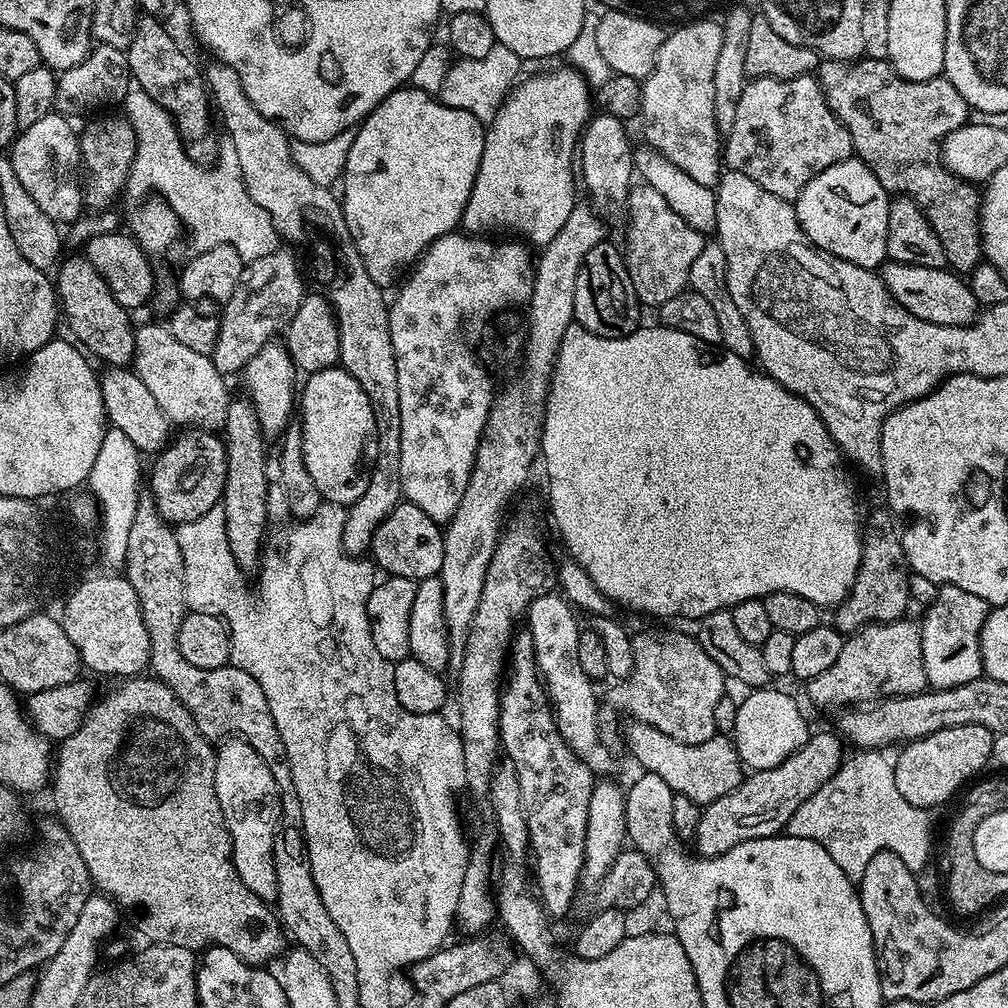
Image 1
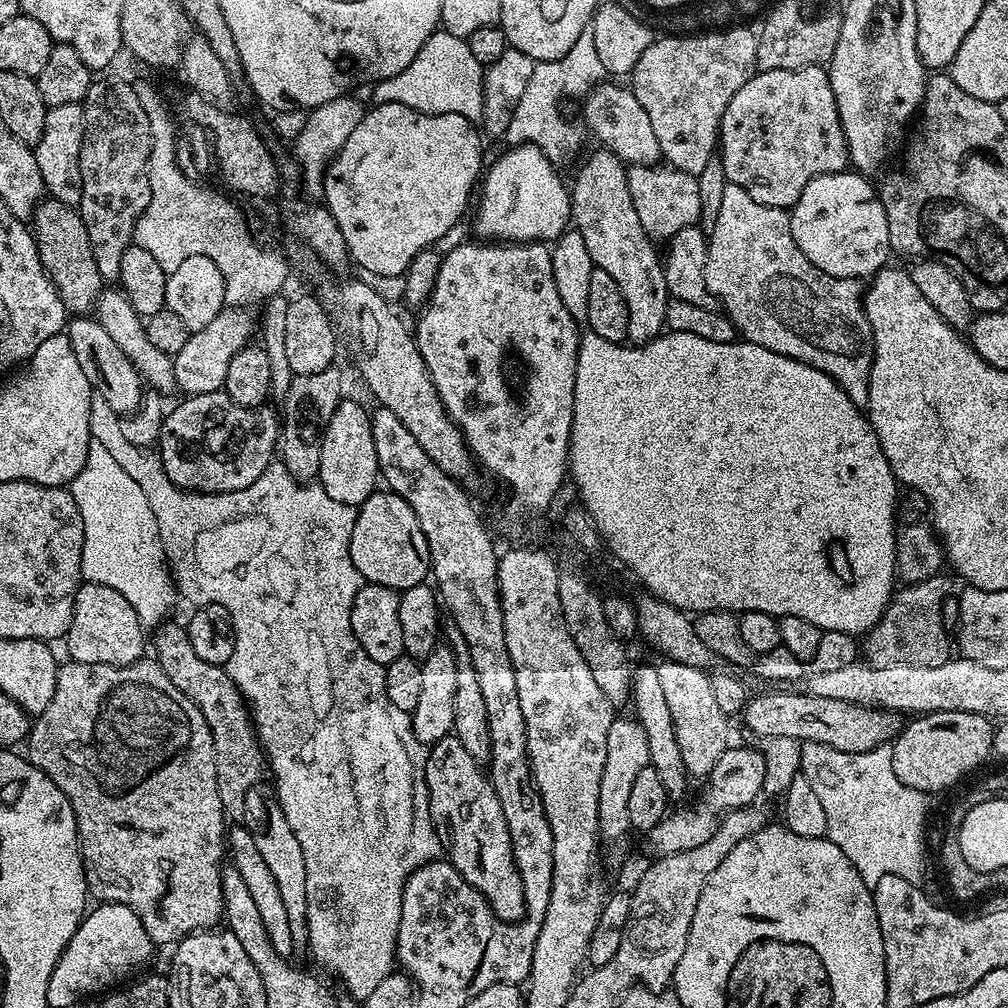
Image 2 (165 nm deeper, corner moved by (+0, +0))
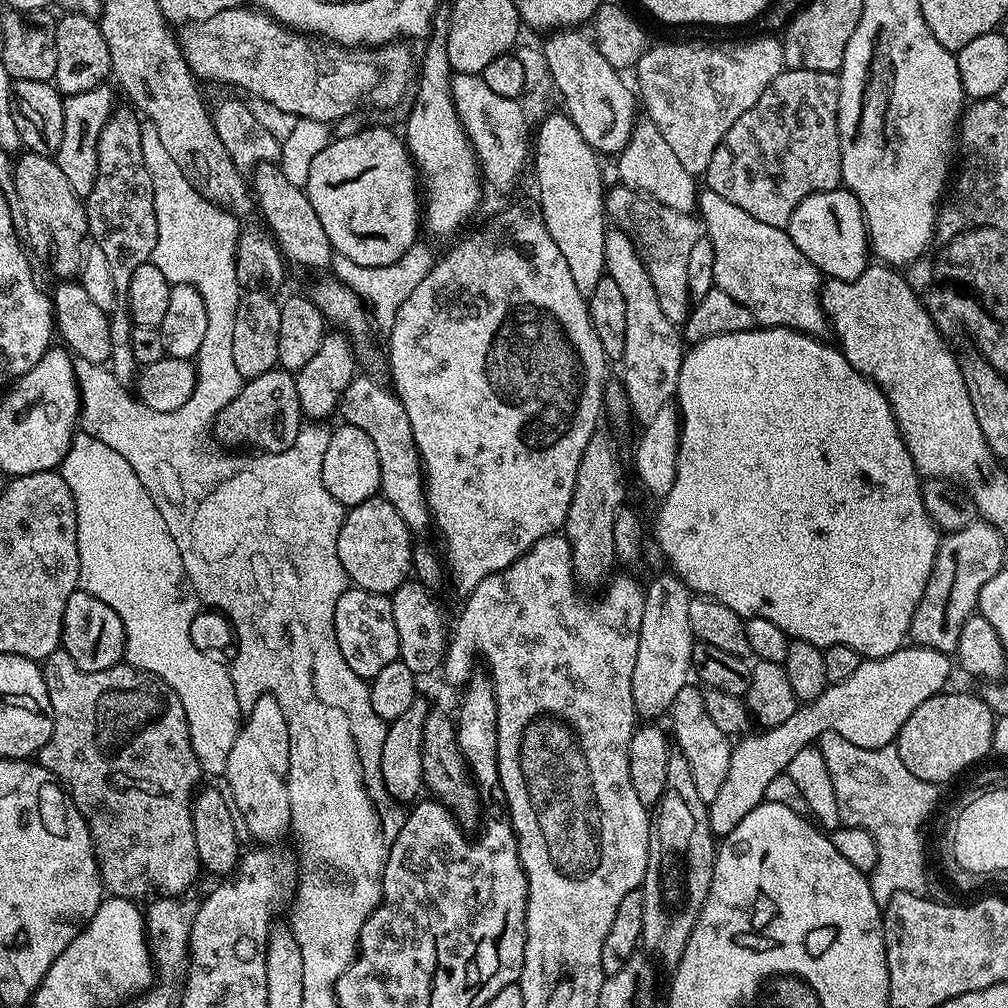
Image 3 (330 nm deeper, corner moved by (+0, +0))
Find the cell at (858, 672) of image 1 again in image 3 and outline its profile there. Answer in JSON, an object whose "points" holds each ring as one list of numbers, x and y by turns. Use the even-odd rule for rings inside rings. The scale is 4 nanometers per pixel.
{"points":[[977,518,962,526,962,530,947,533,941,539,926,590,914,610,910,633,913,645,955,653,962,626,977,611,976,603,982,586,986,586,986,582,990,582,990,578,994,578,994,574,1005,567,1004,540,1000,532,997,525]]}

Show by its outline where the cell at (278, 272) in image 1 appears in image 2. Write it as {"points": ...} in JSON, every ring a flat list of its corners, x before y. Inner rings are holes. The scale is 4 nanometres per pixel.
{"points":[[225,306,218,314,218,318,210,322,210,326,189,335,186,346,178,350,172,361,176,386,181,393,184,391,188,396,197,396,223,389,226,370,234,359,234,354,248,347,258,328,257,317,255,315,252,317,248,312,251,311,244,306]]}

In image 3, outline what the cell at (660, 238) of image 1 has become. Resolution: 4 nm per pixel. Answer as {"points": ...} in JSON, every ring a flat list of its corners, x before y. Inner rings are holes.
{"points":[[649,118,637,119,632,127,626,146,618,153,616,172,620,175,619,183,625,188,633,188,635,192,643,192,653,200,662,202,662,206,670,206,679,212,691,213,698,204,697,177,691,176,678,162,674,150,670,150,666,138,662,138,662,130,654,126]]}

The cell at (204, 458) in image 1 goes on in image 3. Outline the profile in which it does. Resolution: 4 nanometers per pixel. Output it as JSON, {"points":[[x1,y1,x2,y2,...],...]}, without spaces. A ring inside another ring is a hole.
{"points":[[277,366,266,374,251,377,244,388,216,416,214,436,225,440,225,445,253,444,253,449,265,452,281,452,298,438,302,427,302,413,298,402,298,386,296,377,291,372,285,372]]}

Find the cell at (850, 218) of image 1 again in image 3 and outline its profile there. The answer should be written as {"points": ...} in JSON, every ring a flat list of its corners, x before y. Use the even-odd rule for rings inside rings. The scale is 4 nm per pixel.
{"points":[[843,186,821,190,796,204,786,229,789,238,806,254,808,261,825,277,853,280,862,275,870,263,868,228,858,198]]}

